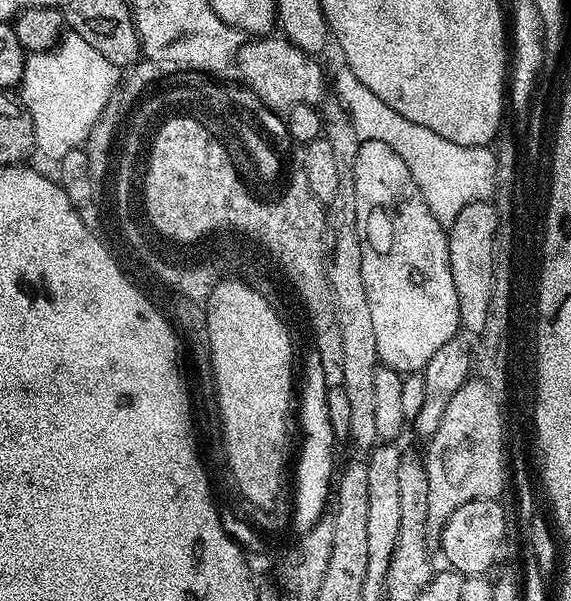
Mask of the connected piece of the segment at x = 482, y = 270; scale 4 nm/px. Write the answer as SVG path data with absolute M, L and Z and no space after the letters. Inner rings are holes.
M491 199L478 200L462 206L458 218L454 218L454 222L446 228L450 274L454 278L454 290L458 290L460 327L465 333L477 334L484 325L484 311L487 311L491 288L492 230L499 219L497 205Z

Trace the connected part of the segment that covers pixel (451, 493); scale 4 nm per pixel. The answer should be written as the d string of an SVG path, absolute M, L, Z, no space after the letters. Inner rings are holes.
M472 378L463 384L446 406L438 430L427 441L428 456L423 457L428 472L428 526L439 530L458 510L471 500L503 497L500 488L500 429L497 404L492 404L483 381Z

